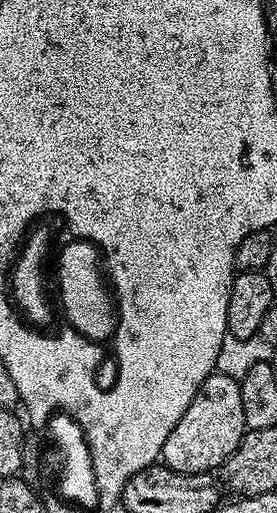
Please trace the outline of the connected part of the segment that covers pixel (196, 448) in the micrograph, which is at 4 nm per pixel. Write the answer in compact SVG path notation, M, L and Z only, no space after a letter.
M215 371L202 382L194 402L178 418L178 426L170 430L170 438L162 445L162 463L175 472L212 472L238 450L245 431L240 381Z

